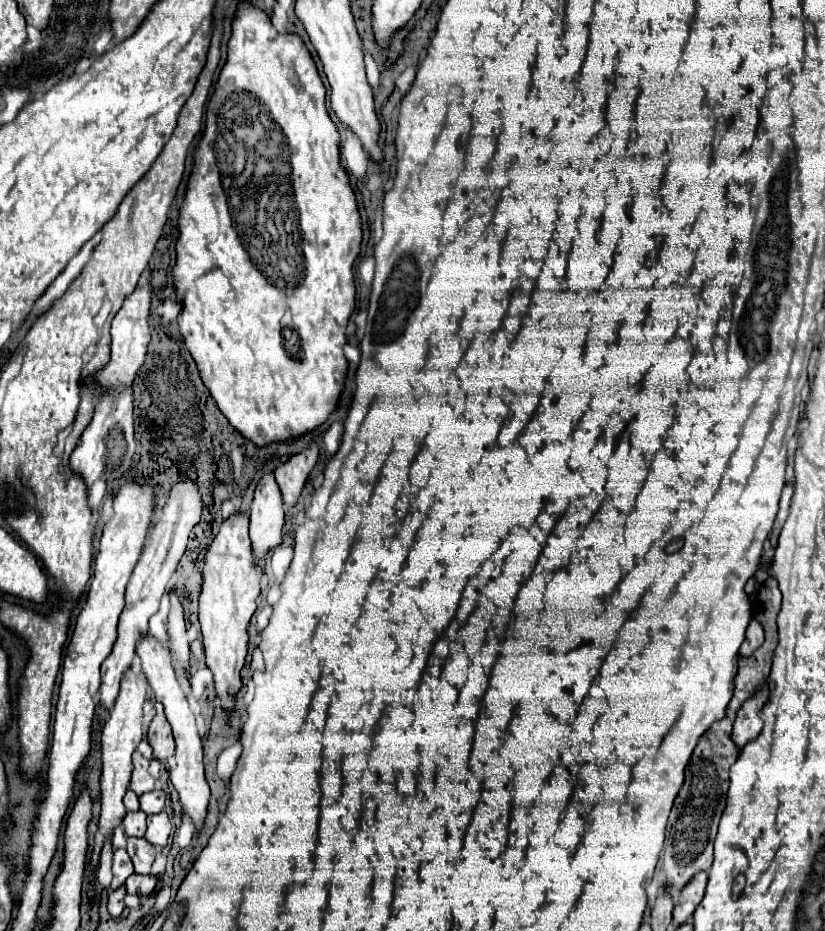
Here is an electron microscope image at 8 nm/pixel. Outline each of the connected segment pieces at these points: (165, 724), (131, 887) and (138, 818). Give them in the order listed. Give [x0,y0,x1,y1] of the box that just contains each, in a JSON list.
[[149,703,175,761],[127,873,157,895],[123,811,145,837]]

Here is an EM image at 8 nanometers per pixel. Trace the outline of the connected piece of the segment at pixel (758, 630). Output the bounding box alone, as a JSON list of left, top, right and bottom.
[739,619,763,657]

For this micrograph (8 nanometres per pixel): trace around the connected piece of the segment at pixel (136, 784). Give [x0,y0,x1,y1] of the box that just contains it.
[131,751,155,795]

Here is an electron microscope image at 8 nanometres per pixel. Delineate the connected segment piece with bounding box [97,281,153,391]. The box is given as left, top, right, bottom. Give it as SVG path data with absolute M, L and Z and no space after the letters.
M149 281L139 283L135 287L135 291L125 297L123 307L115 315L115 319L111 323L111 339L113 339L111 341L111 361L103 371L97 373L97 383L103 387L103 391L107 391L107 387L111 387L111 383L131 383L137 369L143 365L143 359L147 353L147 343L151 339L151 331L149 331L151 295L153 295L153 291L151 291Z

